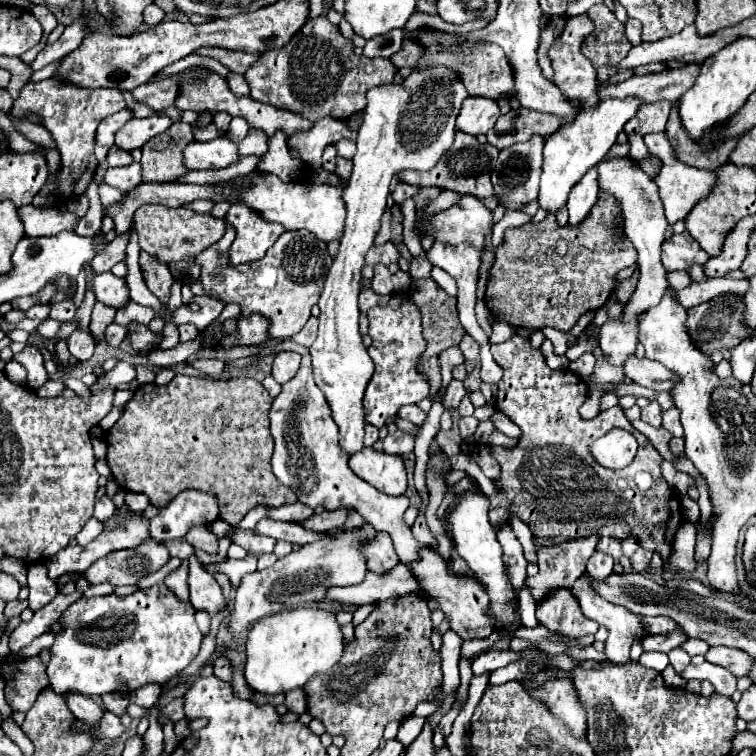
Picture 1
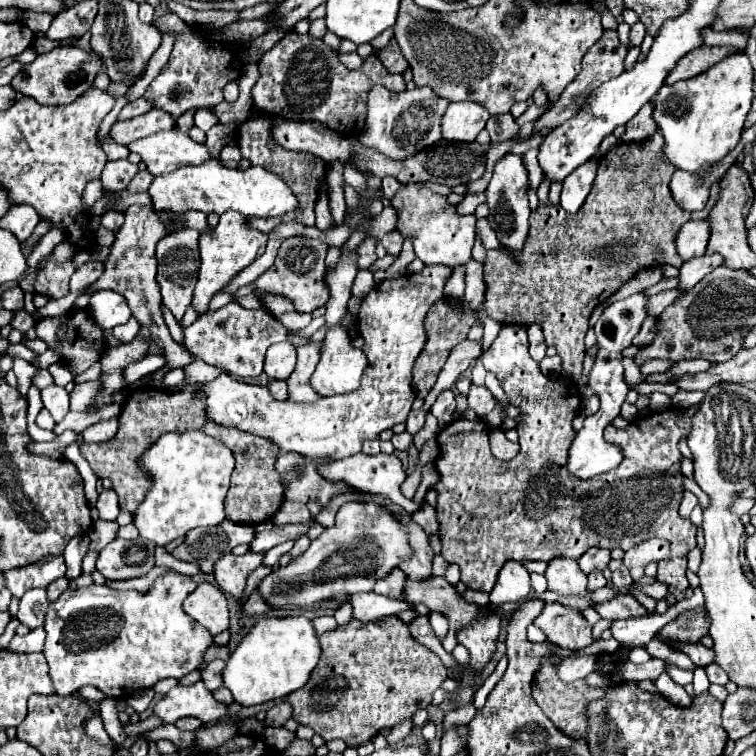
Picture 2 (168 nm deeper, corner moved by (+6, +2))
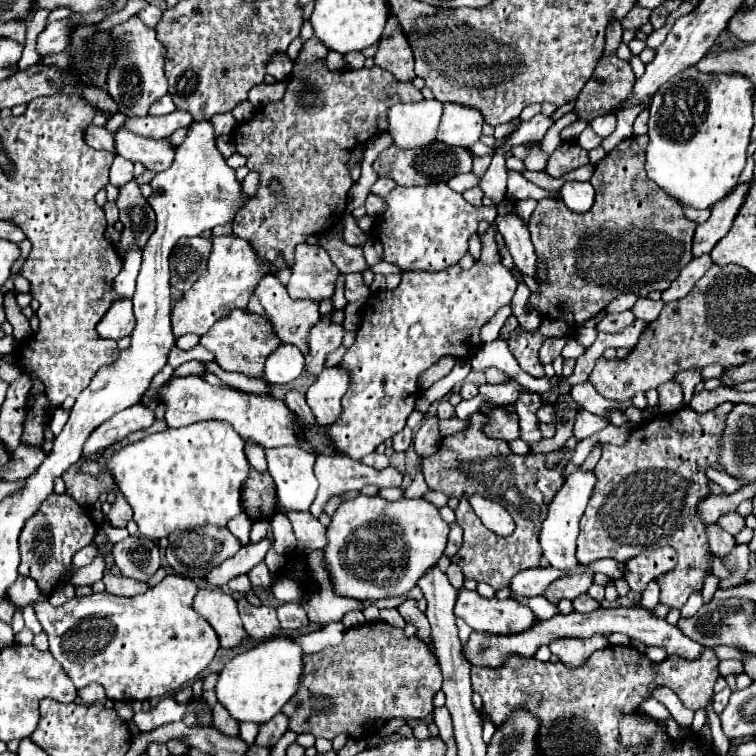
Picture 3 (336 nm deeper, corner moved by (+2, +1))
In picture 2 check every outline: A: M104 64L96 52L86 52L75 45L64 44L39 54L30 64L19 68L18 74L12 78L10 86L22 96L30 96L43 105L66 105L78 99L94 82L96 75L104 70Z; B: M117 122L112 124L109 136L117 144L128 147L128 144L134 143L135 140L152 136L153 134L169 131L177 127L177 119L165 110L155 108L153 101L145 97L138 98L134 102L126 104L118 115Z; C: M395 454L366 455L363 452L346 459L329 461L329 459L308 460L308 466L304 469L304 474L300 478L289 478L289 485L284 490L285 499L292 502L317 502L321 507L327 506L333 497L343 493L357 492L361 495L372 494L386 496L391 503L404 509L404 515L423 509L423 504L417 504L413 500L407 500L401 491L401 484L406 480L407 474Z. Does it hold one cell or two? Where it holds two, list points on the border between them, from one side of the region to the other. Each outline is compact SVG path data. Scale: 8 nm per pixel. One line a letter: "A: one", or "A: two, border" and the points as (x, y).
A: one
B: two, border (154, 108), (136, 117), (118, 120)
C: two, border (329, 462), (320, 463), (314, 469), (317, 473), (330, 482), (344, 483), (354, 491)

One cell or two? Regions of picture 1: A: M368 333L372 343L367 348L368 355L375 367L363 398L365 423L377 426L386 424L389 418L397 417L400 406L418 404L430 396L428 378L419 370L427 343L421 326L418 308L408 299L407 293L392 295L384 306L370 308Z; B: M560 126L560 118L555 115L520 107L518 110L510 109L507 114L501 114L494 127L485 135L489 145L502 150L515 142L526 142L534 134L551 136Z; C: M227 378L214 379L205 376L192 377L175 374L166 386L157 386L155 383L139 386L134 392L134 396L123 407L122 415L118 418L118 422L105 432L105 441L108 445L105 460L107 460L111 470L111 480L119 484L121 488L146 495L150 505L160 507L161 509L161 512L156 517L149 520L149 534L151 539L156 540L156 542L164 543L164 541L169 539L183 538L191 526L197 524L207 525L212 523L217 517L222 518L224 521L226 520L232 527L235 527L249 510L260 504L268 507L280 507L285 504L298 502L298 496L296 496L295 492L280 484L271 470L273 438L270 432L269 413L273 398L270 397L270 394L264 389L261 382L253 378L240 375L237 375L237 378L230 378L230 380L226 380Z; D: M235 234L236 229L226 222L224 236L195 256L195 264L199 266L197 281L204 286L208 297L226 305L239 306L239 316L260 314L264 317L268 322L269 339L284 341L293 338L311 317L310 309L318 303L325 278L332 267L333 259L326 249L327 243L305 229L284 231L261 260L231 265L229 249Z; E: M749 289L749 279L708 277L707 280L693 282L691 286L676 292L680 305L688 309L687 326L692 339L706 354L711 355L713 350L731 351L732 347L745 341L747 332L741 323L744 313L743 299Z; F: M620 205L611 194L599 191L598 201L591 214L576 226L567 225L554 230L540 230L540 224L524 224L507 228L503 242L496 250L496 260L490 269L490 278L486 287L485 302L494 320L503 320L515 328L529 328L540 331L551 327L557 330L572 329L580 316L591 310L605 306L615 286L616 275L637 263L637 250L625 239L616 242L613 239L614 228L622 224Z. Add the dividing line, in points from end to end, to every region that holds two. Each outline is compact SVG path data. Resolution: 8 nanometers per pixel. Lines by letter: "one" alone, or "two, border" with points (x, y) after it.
A: one
B: one
C: two, border (161, 509), (186, 488), (195, 488), (204, 492), (211, 492), (215, 496), (219, 516)
D: one
E: two, border (742, 299), (737, 296), (721, 295), (688, 309)
F: one

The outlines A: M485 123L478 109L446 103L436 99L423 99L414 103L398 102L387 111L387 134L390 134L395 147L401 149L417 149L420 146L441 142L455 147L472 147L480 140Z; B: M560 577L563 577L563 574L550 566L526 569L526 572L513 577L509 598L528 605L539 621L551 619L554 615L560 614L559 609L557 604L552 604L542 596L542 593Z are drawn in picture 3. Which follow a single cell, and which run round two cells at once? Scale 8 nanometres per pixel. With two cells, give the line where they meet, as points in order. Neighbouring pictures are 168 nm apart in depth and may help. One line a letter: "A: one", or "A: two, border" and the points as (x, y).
A: two, border (443, 104), (435, 134), (437, 141)
B: two, border (511, 595), (520, 594), (530, 597), (537, 594), (541, 596)

